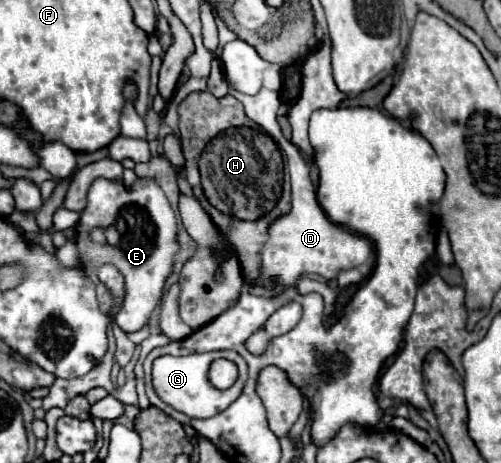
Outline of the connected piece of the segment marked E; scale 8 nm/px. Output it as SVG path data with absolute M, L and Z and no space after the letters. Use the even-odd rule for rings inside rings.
M96 179L90 185L88 191L88 205L80 213L80 223L76 225L76 247L80 251L82 269L88 271L88 277L96 285L98 303L102 313L112 315L114 299L110 291L104 287L104 283L96 277L94 269L110 263L114 265L122 277L124 277L124 301L118 309L118 313L112 315L112 321L124 331L132 333L146 325L148 317L152 315L154 307L160 303L162 287L168 275L172 273L174 255L178 251L176 241L176 215L164 195L164 191L156 185L152 179L136 179L134 189L128 193L122 185L122 181L108 181L108 179ZM116 225L120 233L120 243L116 247L112 245L100 245L90 241L90 231L94 227L110 227Z

